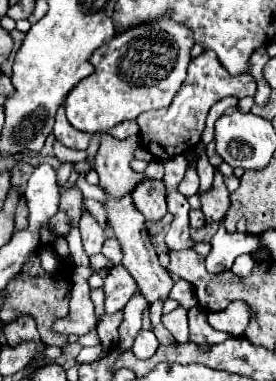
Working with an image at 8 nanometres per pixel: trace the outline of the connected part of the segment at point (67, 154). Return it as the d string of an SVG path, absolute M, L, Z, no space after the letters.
M55 141L53 148L54 148L55 156L59 159L61 163L67 163L67 162L76 163L76 162L84 161L87 159L88 156L86 150L73 150L67 148L59 141Z

